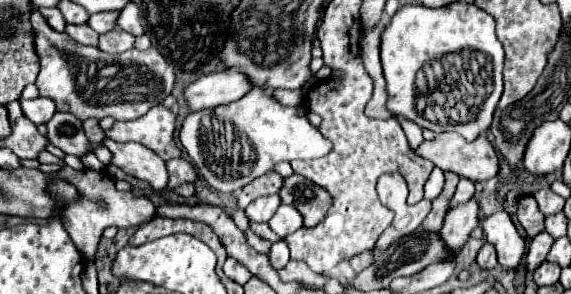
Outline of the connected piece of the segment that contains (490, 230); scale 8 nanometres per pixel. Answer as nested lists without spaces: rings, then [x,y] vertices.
[[[499,210],[491,216],[481,216],[481,228],[485,232],[485,240],[495,246],[499,264],[515,270],[521,256],[525,254],[525,242],[519,236],[509,214],[505,210]]]

